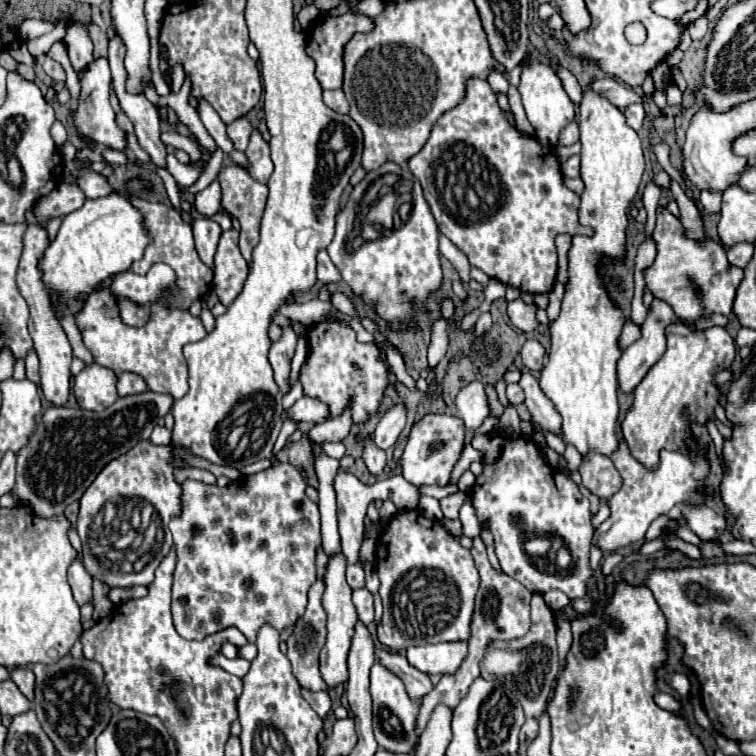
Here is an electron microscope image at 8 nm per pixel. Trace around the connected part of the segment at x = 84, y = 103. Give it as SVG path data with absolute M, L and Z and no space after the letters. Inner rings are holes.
M105 57L95 59L79 77L81 81L81 99L79 99L79 109L77 113L71 117L71 123L75 125L79 135L87 135L91 137L97 145L101 147L111 147L115 151L125 151L125 131L119 129L119 125L115 123L115 113L111 109L109 103L109 81L111 81L111 71L109 71L109 63Z

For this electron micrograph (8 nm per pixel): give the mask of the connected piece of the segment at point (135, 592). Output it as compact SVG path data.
M113 587L109 589L107 593L107 599L111 599L111 603L119 605L119 603L125 603L127 599L137 599L137 597L145 597L147 595L147 589L145 587Z

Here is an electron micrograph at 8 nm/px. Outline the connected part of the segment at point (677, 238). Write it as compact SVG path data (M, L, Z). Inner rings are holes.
M663 207L657 209L653 239L657 245L657 257L655 263L645 269L645 283L655 297L665 299L683 321L713 313L731 313L735 291L743 281L743 269L731 267L721 243L711 237L703 237L703 241L689 239L685 227Z

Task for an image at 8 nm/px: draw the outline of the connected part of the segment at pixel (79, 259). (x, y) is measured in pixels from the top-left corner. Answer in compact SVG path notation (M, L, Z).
M113 193L109 197L85 201L85 205L63 217L57 239L47 247L41 269L43 281L69 309L81 311L87 293L113 273L127 271L133 261L143 257L149 235L141 227L141 213L125 199Z

